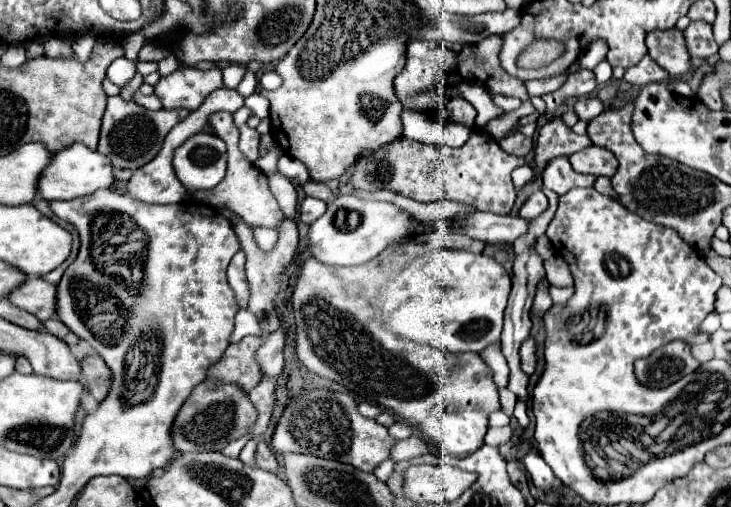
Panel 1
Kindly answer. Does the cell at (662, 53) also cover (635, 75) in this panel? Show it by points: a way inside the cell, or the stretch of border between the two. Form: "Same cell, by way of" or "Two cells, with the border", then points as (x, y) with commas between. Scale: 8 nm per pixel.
Two cells, with the border (647, 55), (650, 55), (650, 58), (652, 58), (652, 60), (655, 60), (662, 68), (664, 68), (666, 72), (668, 72), (669, 79)

